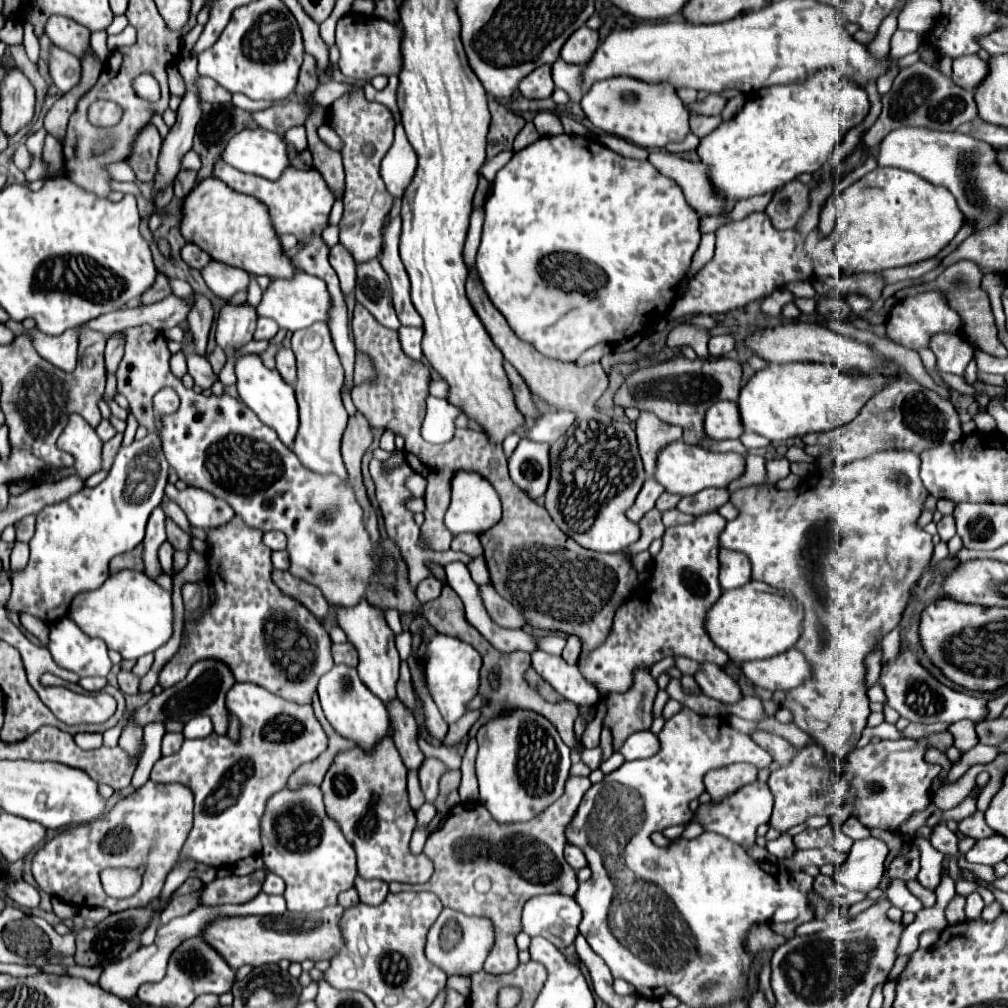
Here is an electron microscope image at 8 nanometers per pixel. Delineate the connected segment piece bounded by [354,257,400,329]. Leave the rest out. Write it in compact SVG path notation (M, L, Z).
M374 257L366 263L356 263L356 301L364 305L388 329L398 329L400 321L390 299L390 279Z

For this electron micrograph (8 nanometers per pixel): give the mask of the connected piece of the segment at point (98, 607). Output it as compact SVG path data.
M118 571L106 579L98 591L76 595L70 603L68 617L88 635L100 637L108 649L118 651L124 659L136 661L138 657L156 651L172 635L172 599L170 593L156 585L146 573Z

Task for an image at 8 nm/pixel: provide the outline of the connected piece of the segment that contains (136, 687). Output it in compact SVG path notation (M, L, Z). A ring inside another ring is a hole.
M120 671L118 685L120 685L122 693L128 693L128 695L140 693L140 677L136 677L132 671Z

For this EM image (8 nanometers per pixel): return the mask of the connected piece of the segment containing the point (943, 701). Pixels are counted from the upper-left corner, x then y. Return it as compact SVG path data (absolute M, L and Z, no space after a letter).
M900 653L892 663L888 663L882 669L880 685L884 687L886 703L892 709L896 709L900 717L912 723L956 723L962 719L970 719L972 723L982 723L988 717L986 699L944 687L924 667L918 665L912 653Z

